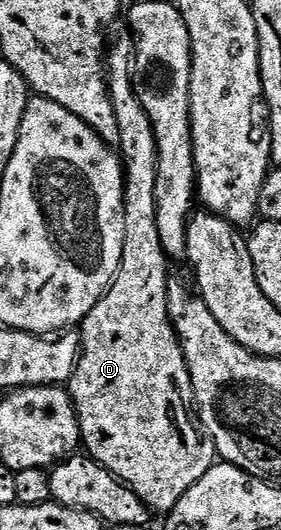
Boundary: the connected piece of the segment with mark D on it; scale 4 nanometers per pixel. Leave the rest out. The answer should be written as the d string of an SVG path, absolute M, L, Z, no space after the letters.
M124 33L121 39L111 40L110 46L106 51L106 78L108 81L108 96L114 105L114 118L118 121L118 154L124 164L124 240L122 241L122 261L118 273L113 277L112 283L108 286L108 291L94 309L84 318L83 323L79 324L78 334L80 336L80 360L76 363L76 368L72 378L66 384L66 390L72 397L72 404L76 406L76 416L80 418L80 437L82 447L91 458L97 463L101 463L111 475L116 475L134 493L138 493L140 500L153 512L167 513L178 505L178 501L188 492L196 482L201 479L206 472L212 468L212 464L217 462L216 447L211 441L206 441L202 434L202 428L198 422L198 416L194 410L194 400L192 398L192 382L190 373L186 365L186 357L180 348L180 342L176 336L176 331L170 321L168 312L168 284L170 276L168 273L169 258L166 256L162 237L158 237L158 217L156 216L156 186L158 185L158 143L154 137L154 125L150 125L150 117L146 109L142 107L140 96L136 94L134 82L134 40L131 34Z

